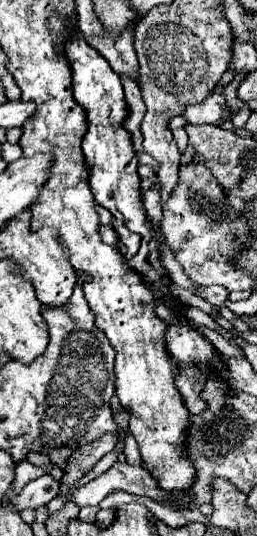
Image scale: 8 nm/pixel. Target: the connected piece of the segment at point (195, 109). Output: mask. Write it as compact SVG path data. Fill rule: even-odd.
M219 85L219 89L211 91L207 99L201 101L199 105L187 105L187 109L181 115L187 119L187 123L193 123L193 125L199 125L199 123L221 125L225 121L231 121L235 111L229 107L223 91L225 87Z

